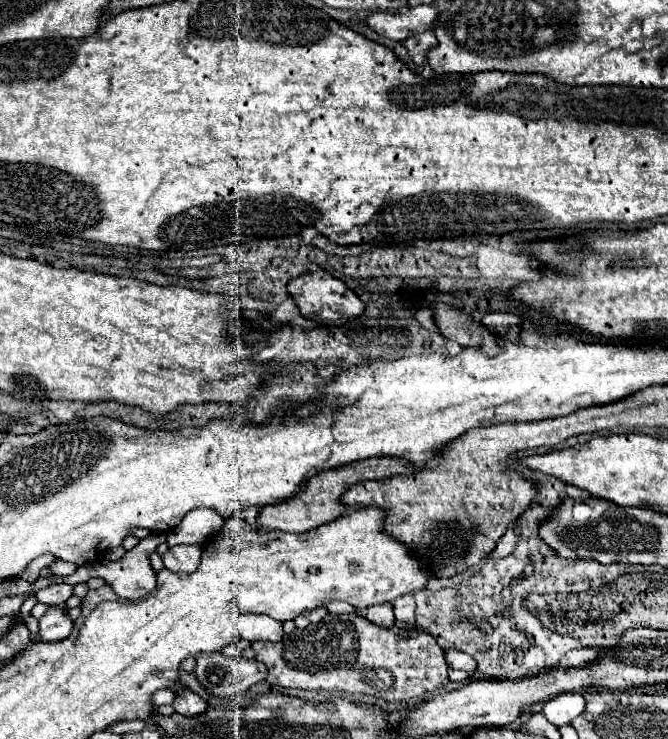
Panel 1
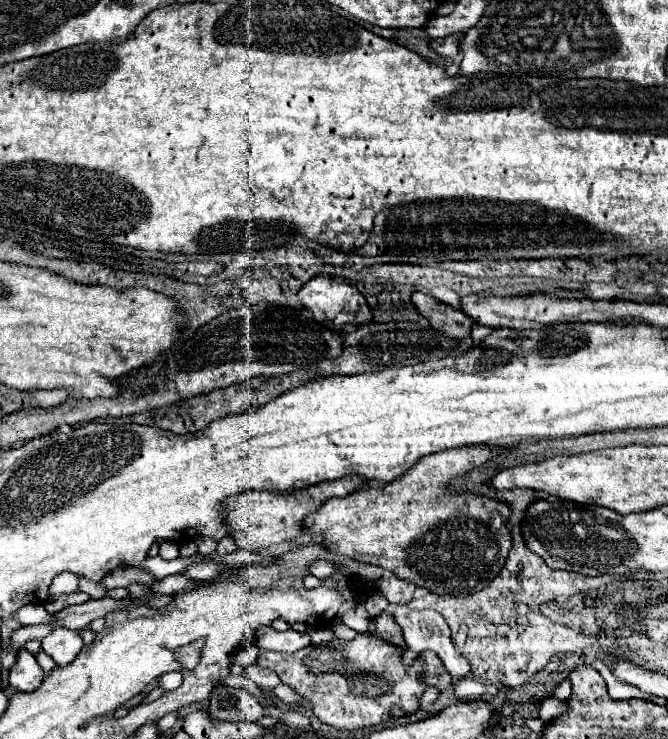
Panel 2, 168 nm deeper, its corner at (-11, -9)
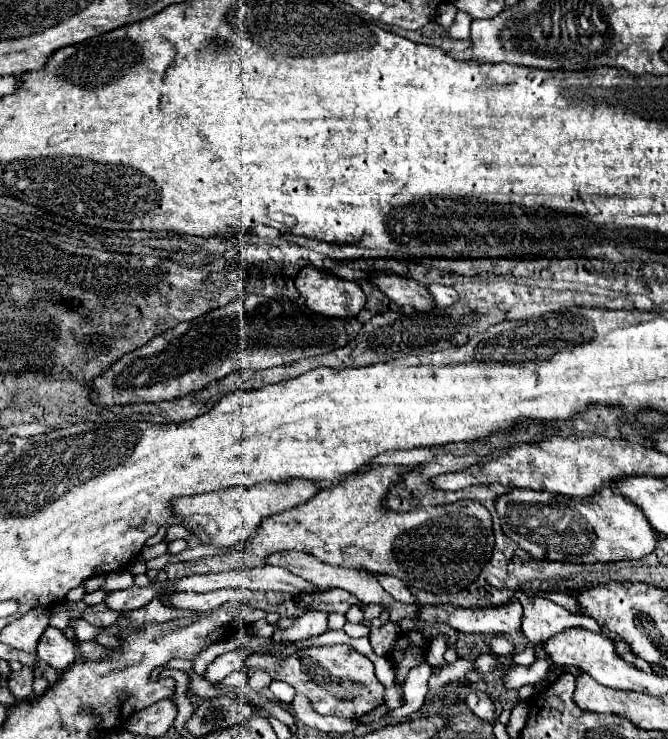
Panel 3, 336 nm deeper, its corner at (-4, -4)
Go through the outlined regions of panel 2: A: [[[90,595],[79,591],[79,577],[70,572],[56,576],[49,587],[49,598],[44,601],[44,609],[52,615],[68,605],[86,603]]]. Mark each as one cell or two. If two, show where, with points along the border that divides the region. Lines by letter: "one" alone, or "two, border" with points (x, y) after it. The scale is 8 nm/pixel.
A: two, border (78, 591), (63, 593), (49, 596)

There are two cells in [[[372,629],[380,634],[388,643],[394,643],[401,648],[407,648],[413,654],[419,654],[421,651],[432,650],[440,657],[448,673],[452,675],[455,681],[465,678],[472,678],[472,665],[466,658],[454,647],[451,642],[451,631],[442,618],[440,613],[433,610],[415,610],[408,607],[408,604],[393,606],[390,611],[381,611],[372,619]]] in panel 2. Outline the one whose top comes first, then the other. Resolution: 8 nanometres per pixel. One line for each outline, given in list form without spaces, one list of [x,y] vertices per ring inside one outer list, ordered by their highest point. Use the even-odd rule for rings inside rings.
[[[408,604],[393,606],[391,610],[403,631],[405,648],[409,652],[413,652],[413,654],[419,654],[421,651],[426,650],[436,652],[448,673],[452,675],[454,682],[473,677],[472,665],[452,644],[450,628],[448,628],[446,620],[442,618],[440,613],[433,610],[415,610],[408,607]]]
[[[392,610],[381,611],[372,619],[372,629],[380,634],[388,643],[394,643],[401,648],[405,648],[403,631],[398,625]]]

